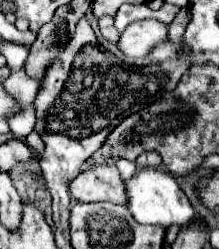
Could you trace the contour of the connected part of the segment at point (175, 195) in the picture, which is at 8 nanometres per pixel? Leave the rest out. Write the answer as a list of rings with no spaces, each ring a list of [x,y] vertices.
[[[139,169],[131,181],[125,183],[127,195],[129,195],[129,209],[137,223],[147,223],[147,225],[161,225],[165,231],[171,225],[187,227],[199,219],[195,209],[191,207],[187,195],[179,189],[177,181],[161,171],[161,169]]]

